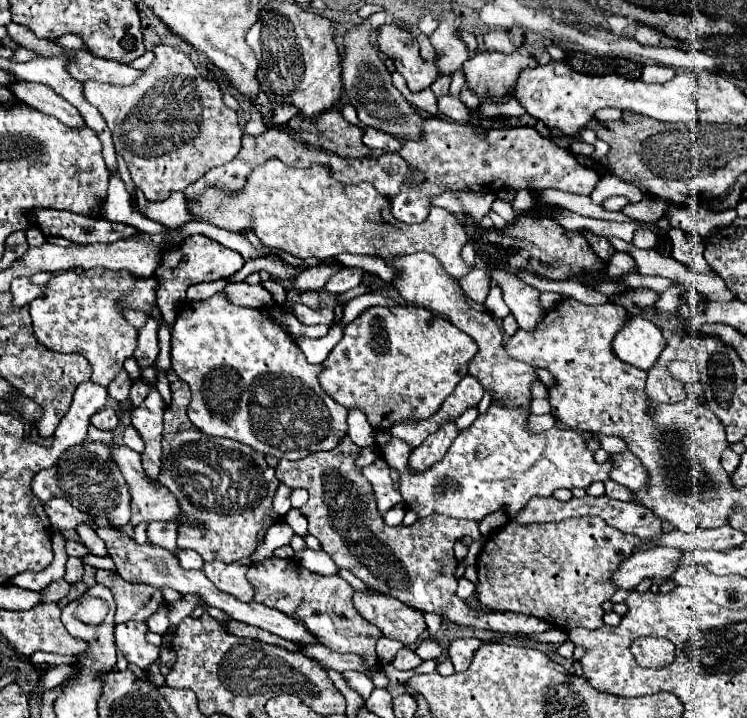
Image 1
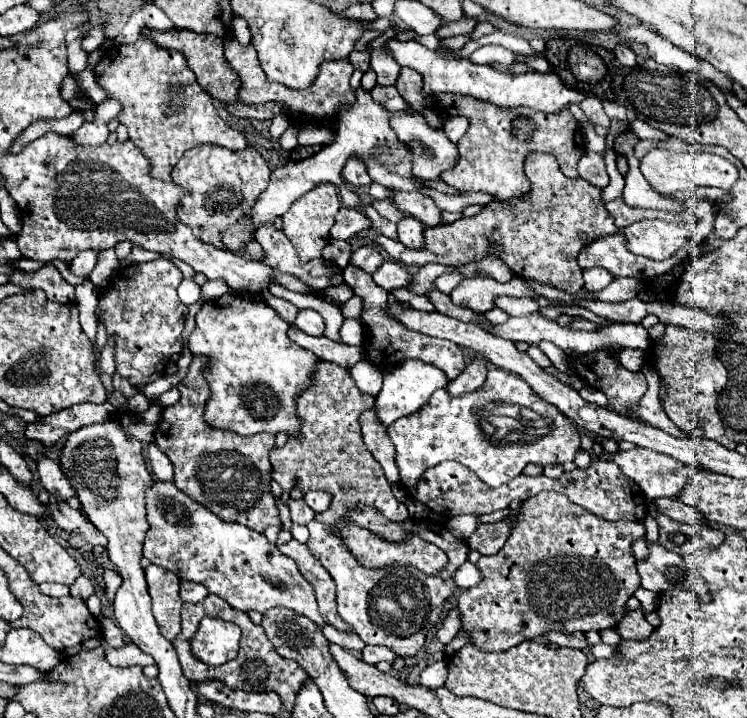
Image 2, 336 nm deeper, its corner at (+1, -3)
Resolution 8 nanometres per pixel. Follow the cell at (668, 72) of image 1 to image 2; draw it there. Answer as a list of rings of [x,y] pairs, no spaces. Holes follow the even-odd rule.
[[[617,46],[617,48],[613,50],[613,54],[615,54],[615,58],[617,58],[617,62],[619,62],[621,66],[625,66],[625,68],[629,68],[629,70],[637,68],[637,58],[635,58],[635,54],[633,54],[633,50],[631,50],[629,46]]]

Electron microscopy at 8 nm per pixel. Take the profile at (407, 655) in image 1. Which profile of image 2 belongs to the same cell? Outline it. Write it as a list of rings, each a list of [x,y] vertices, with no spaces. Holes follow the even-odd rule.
[[[365,646],[365,650],[363,650],[363,660],[367,664],[377,664],[381,660],[393,664],[395,658],[397,658],[397,654],[391,652],[387,646]]]

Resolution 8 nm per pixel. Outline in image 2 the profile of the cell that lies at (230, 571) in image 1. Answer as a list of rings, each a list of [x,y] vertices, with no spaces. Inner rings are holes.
[[[153,480],[151,488],[145,492],[145,502],[147,502],[147,522],[149,530],[145,536],[145,548],[143,554],[151,564],[169,568],[183,580],[199,582],[203,584],[211,594],[221,596],[227,600],[235,610],[249,612],[265,612],[275,606],[291,608],[293,612],[307,616],[315,624],[323,626],[323,616],[317,610],[317,600],[311,584],[299,574],[295,562],[287,556],[283,556],[275,544],[269,544],[267,538],[255,530],[249,530],[243,524],[237,522],[225,522],[195,500],[187,498],[181,490],[175,488],[173,482],[163,482],[163,480]]]

